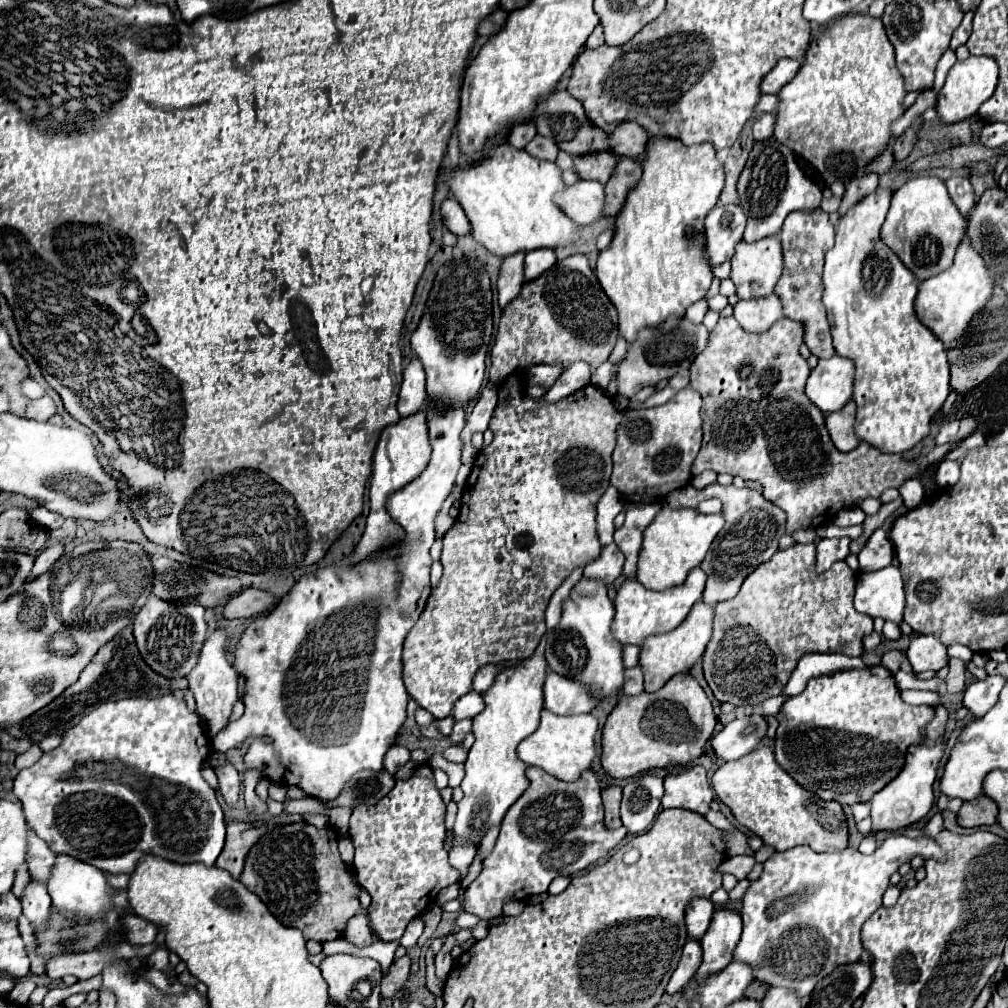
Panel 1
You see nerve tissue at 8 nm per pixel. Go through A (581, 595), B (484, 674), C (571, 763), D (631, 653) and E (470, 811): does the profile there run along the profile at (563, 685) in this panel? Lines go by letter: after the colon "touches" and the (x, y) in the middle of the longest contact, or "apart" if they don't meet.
A: touches (577, 682)
B: apart
C: touches (562, 714)
D: apart
E: touches (543, 689)

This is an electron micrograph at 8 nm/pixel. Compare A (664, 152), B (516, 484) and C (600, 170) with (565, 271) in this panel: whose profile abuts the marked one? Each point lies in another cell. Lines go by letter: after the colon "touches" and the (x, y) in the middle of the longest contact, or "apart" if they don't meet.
A: touches (609, 298)
B: touches (508, 375)
C: apart

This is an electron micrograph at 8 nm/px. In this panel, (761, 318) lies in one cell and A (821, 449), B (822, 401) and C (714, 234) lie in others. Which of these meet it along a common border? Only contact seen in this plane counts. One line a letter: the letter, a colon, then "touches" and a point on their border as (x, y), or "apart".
A: touches (751, 331)
B: apart
C: apart

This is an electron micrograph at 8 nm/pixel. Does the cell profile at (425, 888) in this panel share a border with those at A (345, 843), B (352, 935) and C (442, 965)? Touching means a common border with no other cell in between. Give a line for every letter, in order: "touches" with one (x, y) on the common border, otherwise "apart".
A: touches (354, 849)
B: touches (369, 924)
C: apart

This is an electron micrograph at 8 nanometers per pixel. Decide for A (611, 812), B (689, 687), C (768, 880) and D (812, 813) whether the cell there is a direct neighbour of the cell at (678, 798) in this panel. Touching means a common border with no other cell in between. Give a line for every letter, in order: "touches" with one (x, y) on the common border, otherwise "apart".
A: apart
B: touches (684, 764)
C: apart
D: touches (712, 785)

